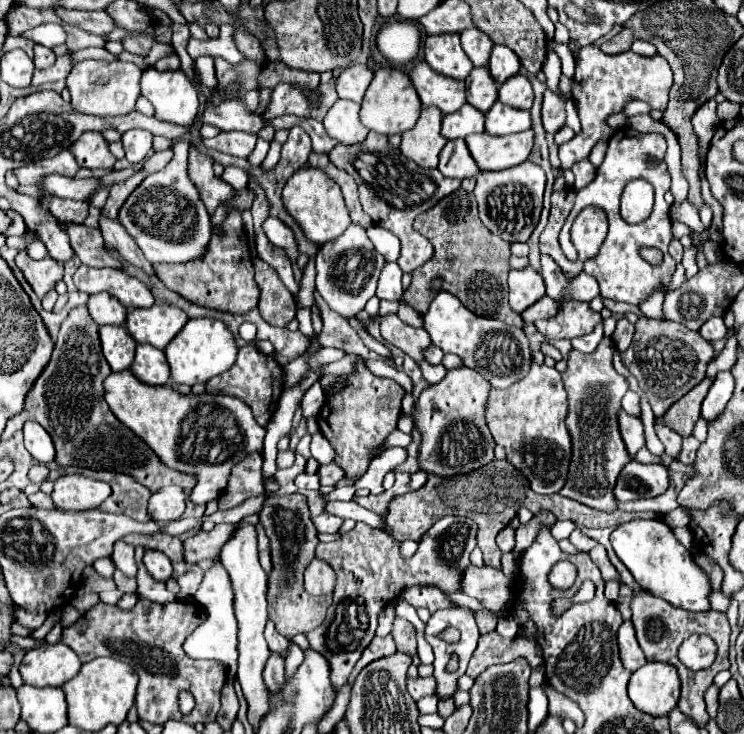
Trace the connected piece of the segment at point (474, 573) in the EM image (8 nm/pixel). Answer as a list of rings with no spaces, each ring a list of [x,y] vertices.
[[[470,565],[462,573],[460,591],[478,599],[482,607],[492,613],[502,613],[510,609],[514,597],[514,581],[494,567]]]

